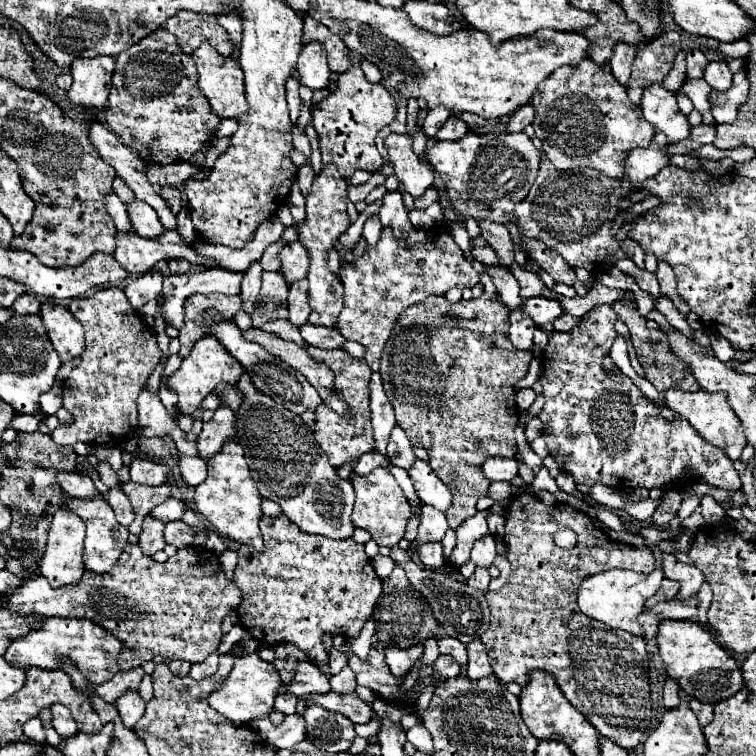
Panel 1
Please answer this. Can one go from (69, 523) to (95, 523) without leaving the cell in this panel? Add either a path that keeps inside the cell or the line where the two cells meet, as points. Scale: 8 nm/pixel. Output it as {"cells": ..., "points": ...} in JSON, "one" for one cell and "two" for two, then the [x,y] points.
{"cells":"two","points":[[61,509],[77,514],[85,524],[86,531],[83,543],[85,569]]}

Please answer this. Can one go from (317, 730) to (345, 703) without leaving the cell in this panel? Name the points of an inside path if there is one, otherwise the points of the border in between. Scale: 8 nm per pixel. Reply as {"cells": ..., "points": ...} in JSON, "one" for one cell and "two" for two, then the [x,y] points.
{"cells":"two","points":[[305,704],[323,706],[326,710],[329,710],[330,712],[335,712],[336,714],[346,716],[346,718],[350,719],[355,725]]}

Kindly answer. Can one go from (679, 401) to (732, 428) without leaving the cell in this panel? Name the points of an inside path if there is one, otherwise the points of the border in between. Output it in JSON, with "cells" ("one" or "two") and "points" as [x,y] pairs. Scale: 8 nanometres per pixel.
{"cells":"one","points":[[705,415]]}

